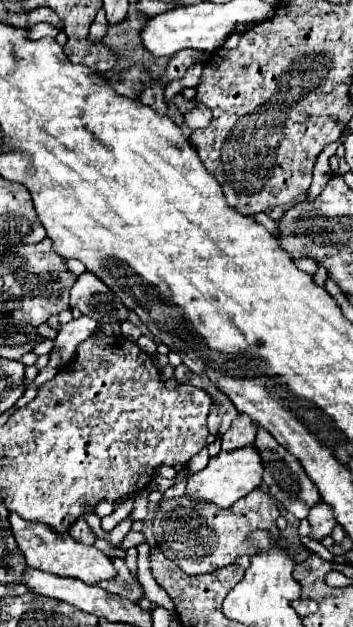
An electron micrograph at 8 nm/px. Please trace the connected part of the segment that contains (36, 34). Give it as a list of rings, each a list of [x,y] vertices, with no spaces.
[[[36,24],[36,26],[32,26],[32,28],[28,30],[28,38],[30,38],[30,40],[40,40],[40,38],[44,38],[44,36],[56,38],[56,34],[58,34],[58,30],[52,28],[50,24]]]

